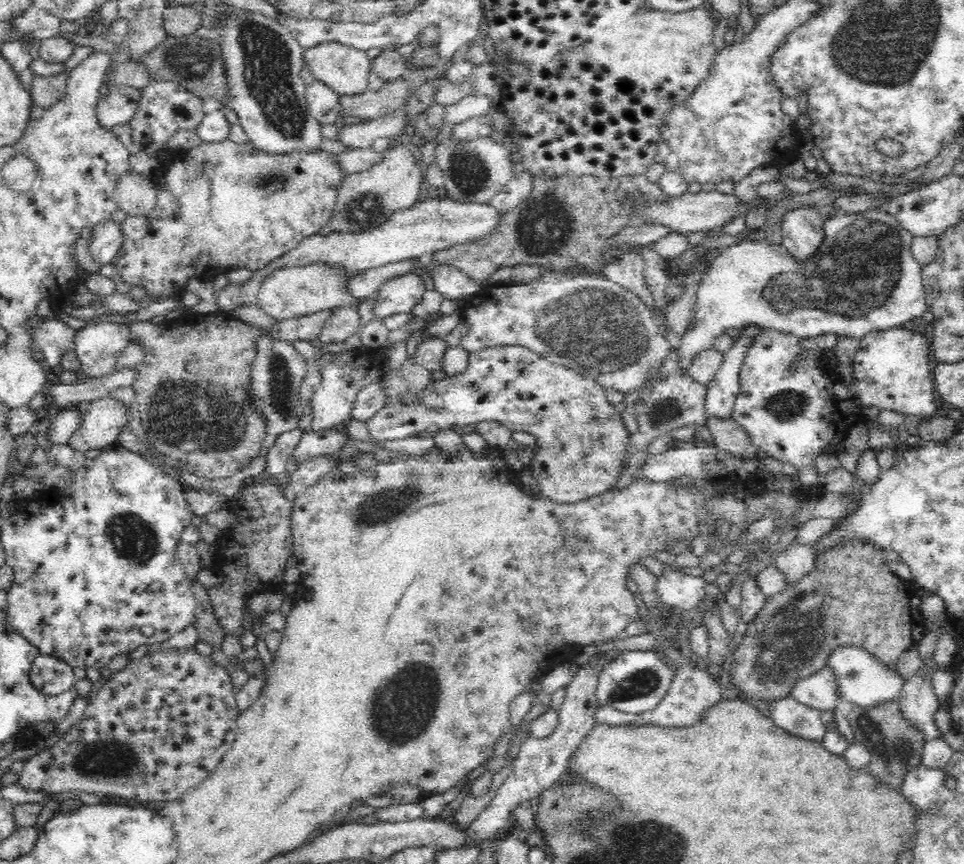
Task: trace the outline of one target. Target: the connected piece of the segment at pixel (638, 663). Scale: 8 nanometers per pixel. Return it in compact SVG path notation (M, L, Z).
M653 650L625 651L614 656L612 663L602 670L596 695L598 695L601 706L608 705L632 714L649 711L670 690L674 675L666 661L660 659Z

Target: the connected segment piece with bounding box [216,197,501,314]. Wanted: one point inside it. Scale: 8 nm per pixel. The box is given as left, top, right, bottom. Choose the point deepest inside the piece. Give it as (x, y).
(431, 225)

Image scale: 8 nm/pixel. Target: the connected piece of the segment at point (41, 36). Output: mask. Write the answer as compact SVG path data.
M35 4L10 18L14 28L26 37L40 41L62 35L62 19L54 16L49 10L37 7Z

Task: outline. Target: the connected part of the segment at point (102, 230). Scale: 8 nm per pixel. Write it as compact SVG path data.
M106 220L89 233L89 252L98 264L117 260L124 246L124 229L121 223Z

